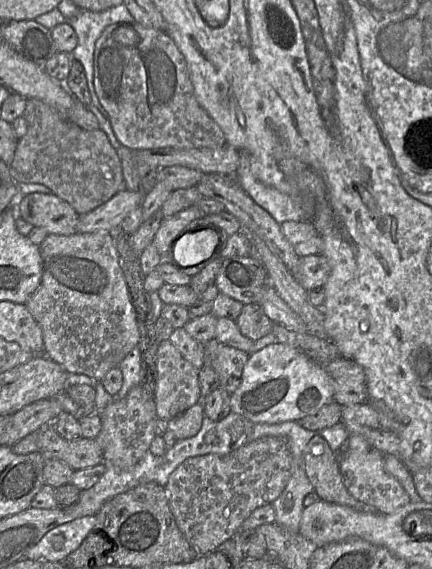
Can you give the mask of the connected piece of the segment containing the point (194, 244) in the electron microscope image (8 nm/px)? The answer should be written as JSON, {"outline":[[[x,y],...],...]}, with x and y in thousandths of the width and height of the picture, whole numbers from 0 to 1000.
{"outline":[[[475,402],[419,413],[398,432],[398,452],[410,467],[444,469],[495,452],[505,434],[498,408]]]}

